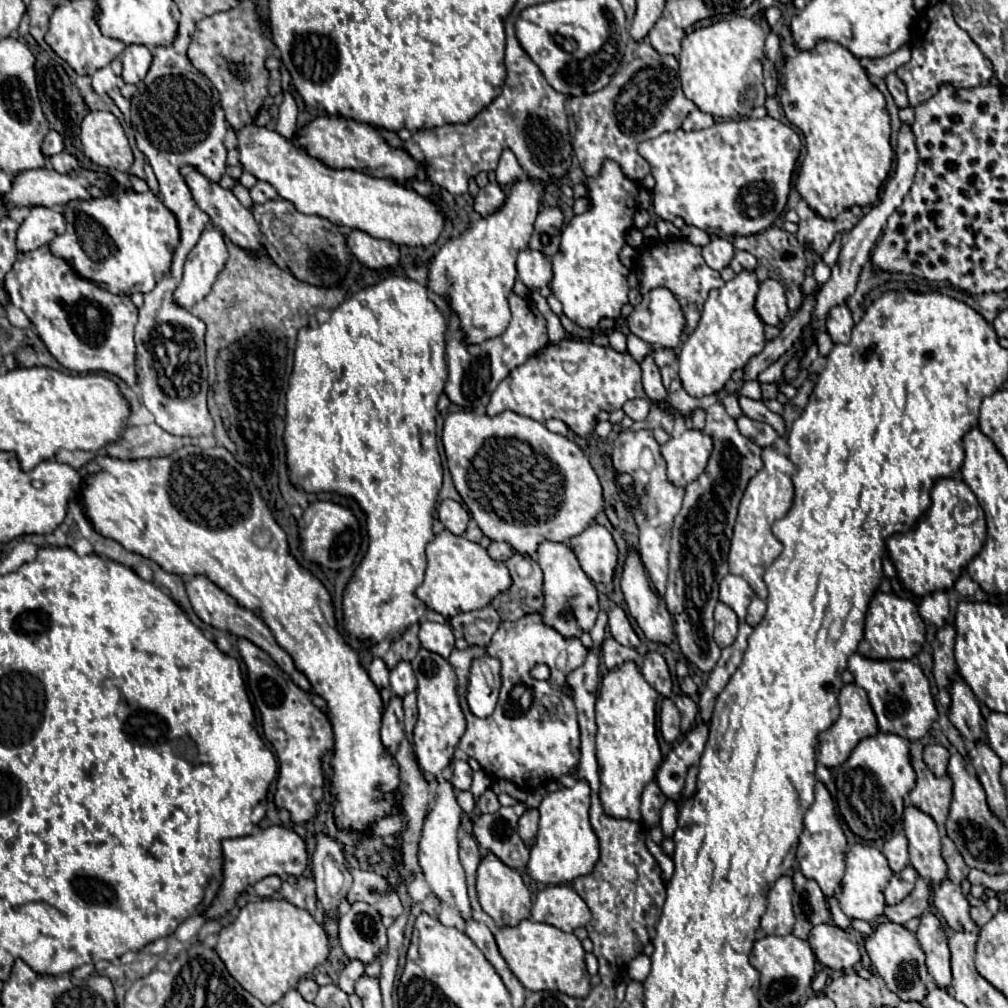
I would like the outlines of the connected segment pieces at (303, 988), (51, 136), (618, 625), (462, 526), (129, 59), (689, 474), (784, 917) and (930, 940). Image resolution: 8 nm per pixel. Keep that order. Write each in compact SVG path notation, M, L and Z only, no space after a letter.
M306 978L306 980L302 980L302 982L298 984L296 990L300 992L300 996L302 996L306 1002L314 1002L316 992L318 992L318 984L316 984L312 978Z
M50 130L50 132L46 134L44 142L42 142L42 154L44 154L46 158L50 158L50 156L54 156L54 154L60 154L62 150L64 150L64 142L62 142L62 136L60 136L58 132Z
M614 606L608 612L608 628L610 628L610 634L614 636L614 640L618 640L624 646L638 648L640 640L638 640L636 632L632 630L632 626L630 626L630 622L628 622L628 618L620 606Z
M442 500L438 506L438 518L444 524L446 530L450 530L452 534L464 534L470 514L454 500Z
M130 44L124 48L124 52L120 54L122 58L122 78L124 82L128 84L138 84L148 68L150 68L150 62L152 62L152 54L148 50L148 46L142 46L142 44Z
M686 430L660 446L668 466L668 480L686 486L704 472L712 452L712 438L702 430Z
M782 876L774 882L774 886L768 892L768 906L762 916L762 930L766 934L790 934L794 926L794 912L792 912L792 878Z
M922 914L920 920L922 922L920 922L916 936L918 936L920 948L926 954L928 972L940 988L946 988L952 994L952 990L950 990L950 982L952 982L950 950L946 944L946 934L942 930L942 924L934 914Z

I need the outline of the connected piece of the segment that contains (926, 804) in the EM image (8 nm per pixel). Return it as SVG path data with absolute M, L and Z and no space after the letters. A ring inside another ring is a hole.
M920 760L912 764L918 778L914 790L910 792L910 802L912 806L930 814L938 822L938 828L942 828L952 800L952 778L948 774L944 778L936 778Z

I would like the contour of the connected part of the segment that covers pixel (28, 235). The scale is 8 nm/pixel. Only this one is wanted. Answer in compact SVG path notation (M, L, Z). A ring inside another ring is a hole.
M30 208L30 214L18 228L16 250L30 252L40 246L46 246L54 236L64 232L64 218L60 212L50 208Z

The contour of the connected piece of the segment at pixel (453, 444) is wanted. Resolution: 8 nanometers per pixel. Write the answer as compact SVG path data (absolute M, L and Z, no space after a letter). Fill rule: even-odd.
M472 410L452 412L444 422L442 444L454 486L482 534L490 540L508 542L520 554L534 556L538 544L544 540L568 542L590 526L602 510L602 486L582 450L568 438L550 432L544 424L532 418L510 410L494 418L488 414L478 416Z

